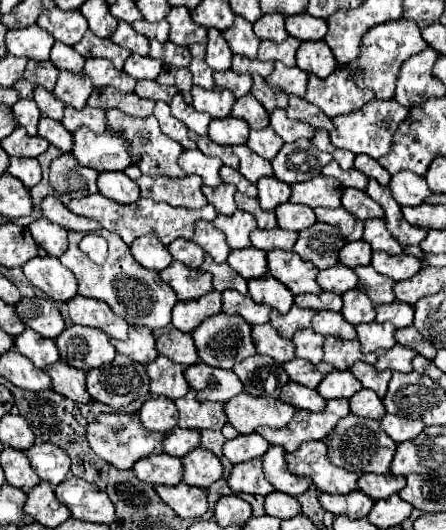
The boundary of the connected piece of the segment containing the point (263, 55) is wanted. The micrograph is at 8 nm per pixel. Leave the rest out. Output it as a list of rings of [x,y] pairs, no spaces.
[[[288,37],[284,43],[274,43],[274,41],[262,41],[258,49],[258,59],[260,61],[282,61],[284,65],[292,67],[296,61],[296,49],[300,41],[296,37]]]

